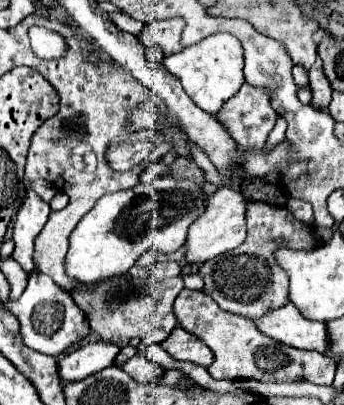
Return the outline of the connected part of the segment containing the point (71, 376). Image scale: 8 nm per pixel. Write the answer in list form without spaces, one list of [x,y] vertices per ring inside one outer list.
[[[87,343],[61,361],[59,377],[67,381],[81,381],[105,367],[111,367],[117,353],[119,349],[115,343]]]

